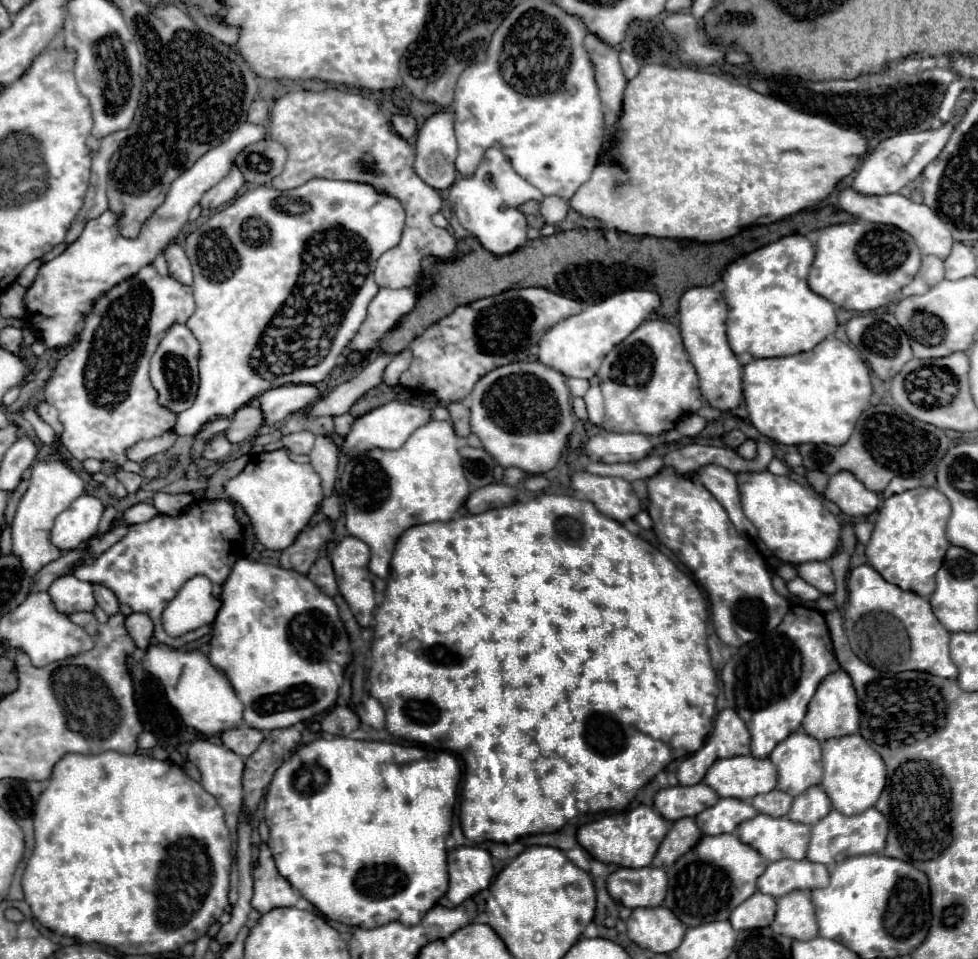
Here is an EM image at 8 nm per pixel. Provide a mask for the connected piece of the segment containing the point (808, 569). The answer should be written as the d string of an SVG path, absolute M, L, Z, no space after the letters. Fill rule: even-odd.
M805 562L795 568L797 568L797 574L805 582L815 586L819 592L823 592L823 594L835 592L835 578L833 578L833 572L827 562Z

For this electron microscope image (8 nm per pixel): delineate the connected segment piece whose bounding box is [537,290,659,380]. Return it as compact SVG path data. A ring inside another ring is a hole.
M651 290L617 292L597 304L587 306L583 312L561 320L557 326L545 330L537 350L537 360L549 368L555 368L567 378L591 380L609 350L623 342L657 306L659 296Z

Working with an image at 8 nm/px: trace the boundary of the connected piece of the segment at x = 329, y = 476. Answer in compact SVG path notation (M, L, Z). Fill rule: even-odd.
M319 434L315 438L315 446L311 450L309 462L315 468L315 472L321 476L321 486L323 486L325 498L329 498L335 488L337 460L339 460L339 446L337 446L335 438L329 434Z

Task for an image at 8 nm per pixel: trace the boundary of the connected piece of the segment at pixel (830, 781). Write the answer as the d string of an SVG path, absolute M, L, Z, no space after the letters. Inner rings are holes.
M861 734L831 738L823 742L823 790L829 796L835 810L841 814L861 814L861 810L869 810L877 804L881 790L885 788L887 774L881 756L861 738Z

